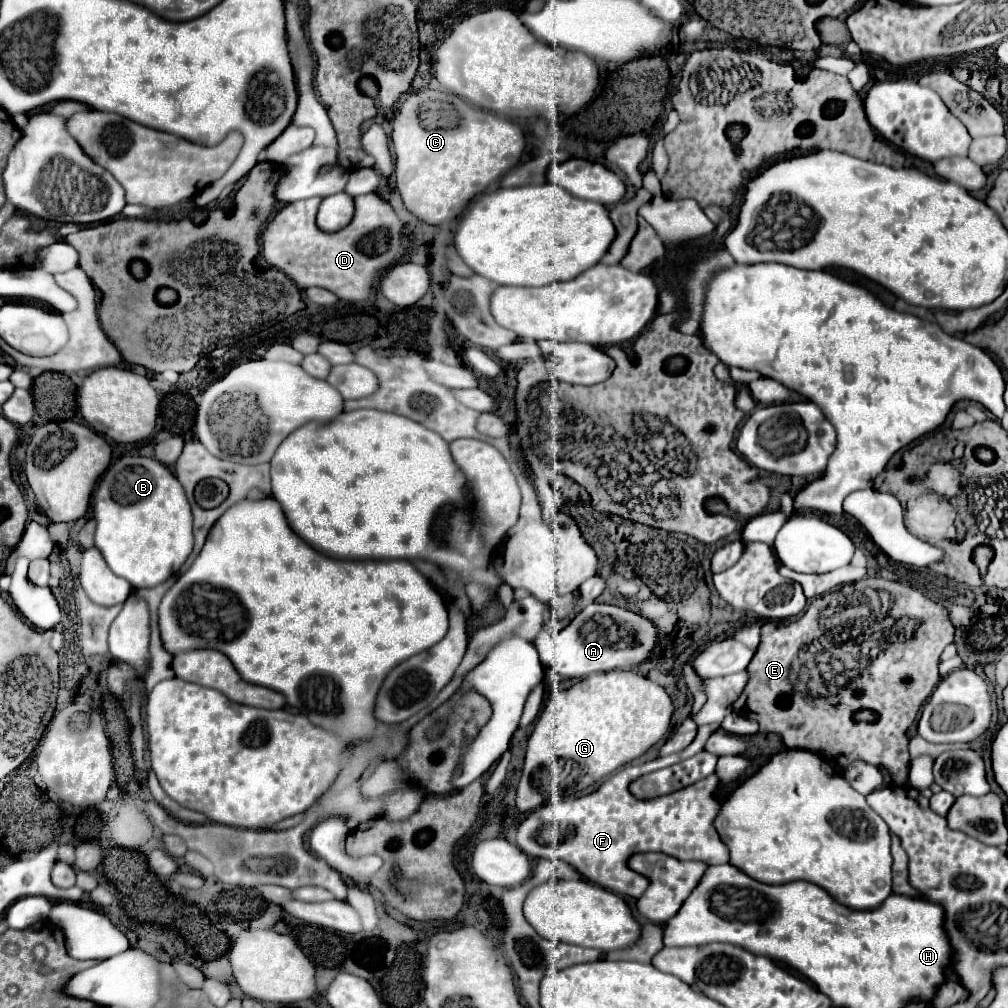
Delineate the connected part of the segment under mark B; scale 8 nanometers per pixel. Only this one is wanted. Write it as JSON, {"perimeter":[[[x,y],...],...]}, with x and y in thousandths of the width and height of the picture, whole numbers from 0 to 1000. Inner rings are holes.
{"perimeter":[[[123,452],[111,460],[99,474],[91,492],[91,510],[95,516],[95,544],[99,544],[111,567],[127,575],[135,585],[153,583],[165,577],[185,558],[192,544],[190,506],[181,480],[157,456],[141,452]]]}

